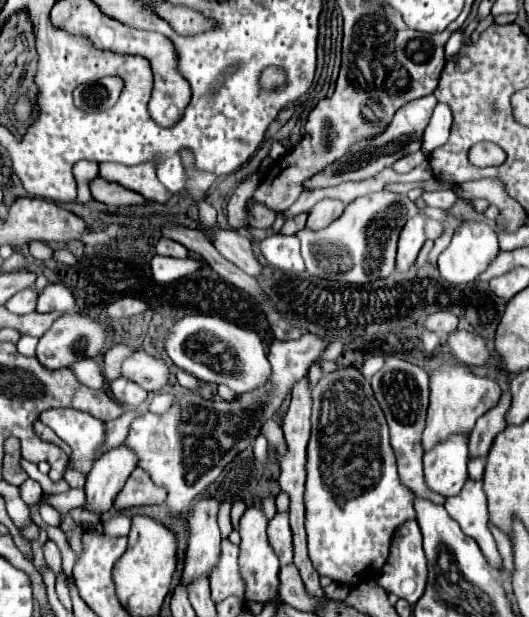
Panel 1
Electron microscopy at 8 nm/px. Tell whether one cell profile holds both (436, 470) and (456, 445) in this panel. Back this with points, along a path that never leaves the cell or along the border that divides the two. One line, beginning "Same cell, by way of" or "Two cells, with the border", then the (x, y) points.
Same cell, by way of (448, 458)

